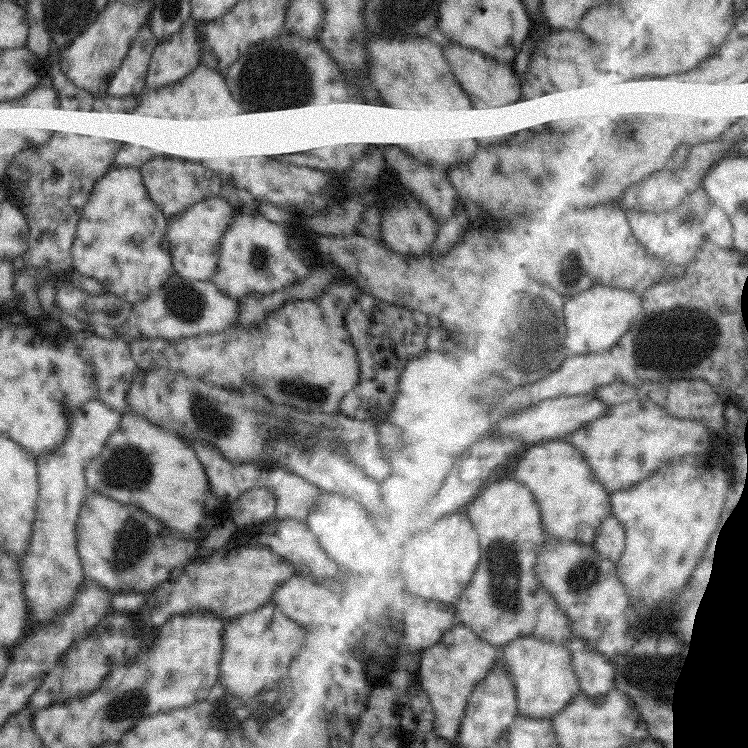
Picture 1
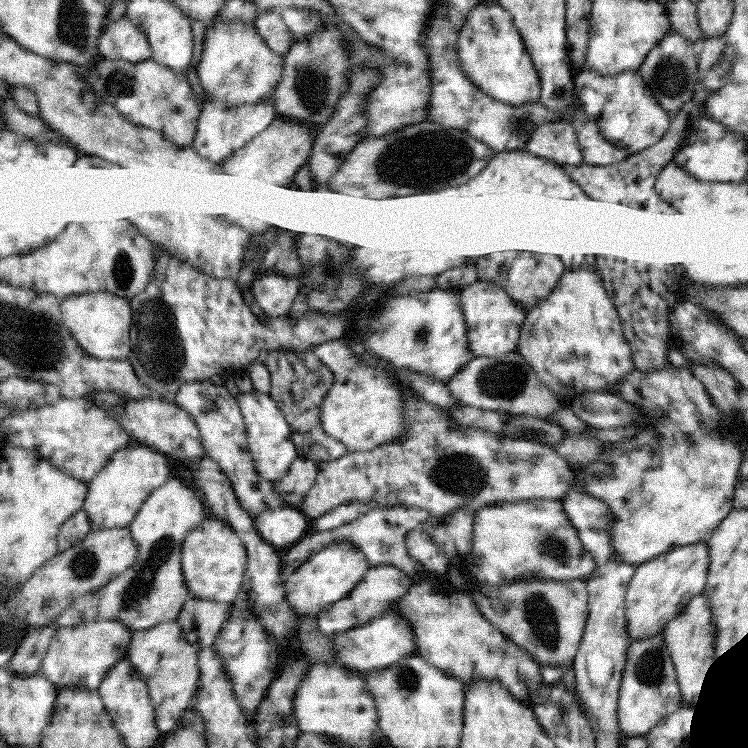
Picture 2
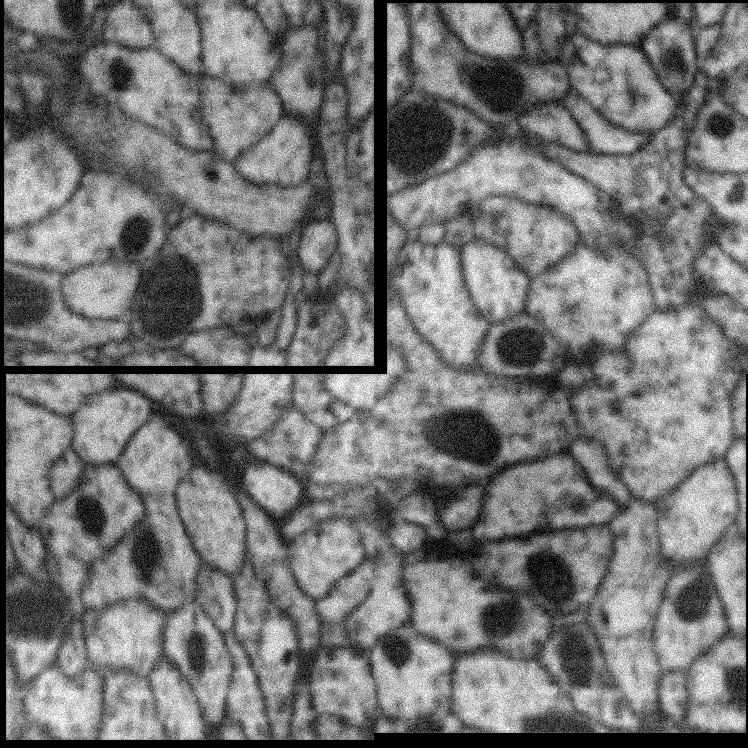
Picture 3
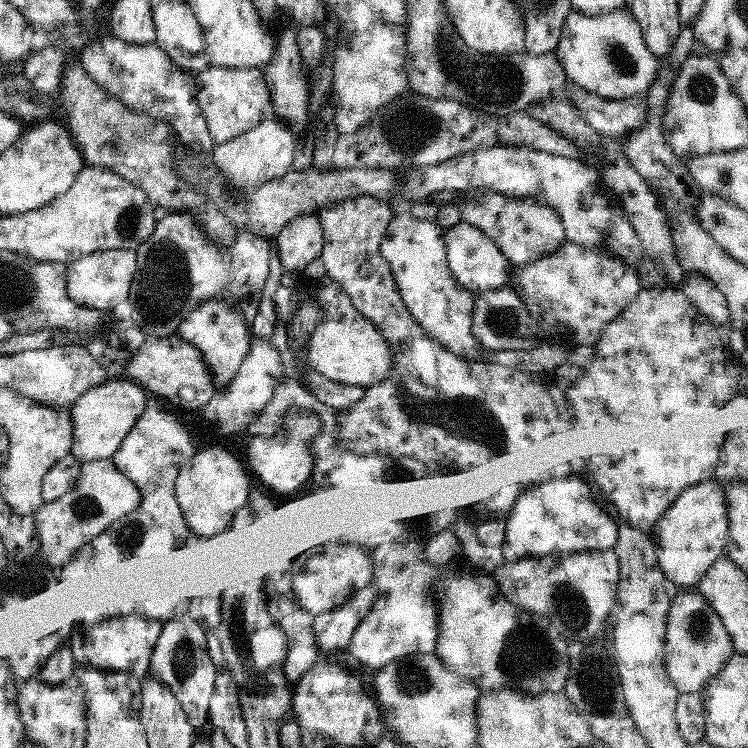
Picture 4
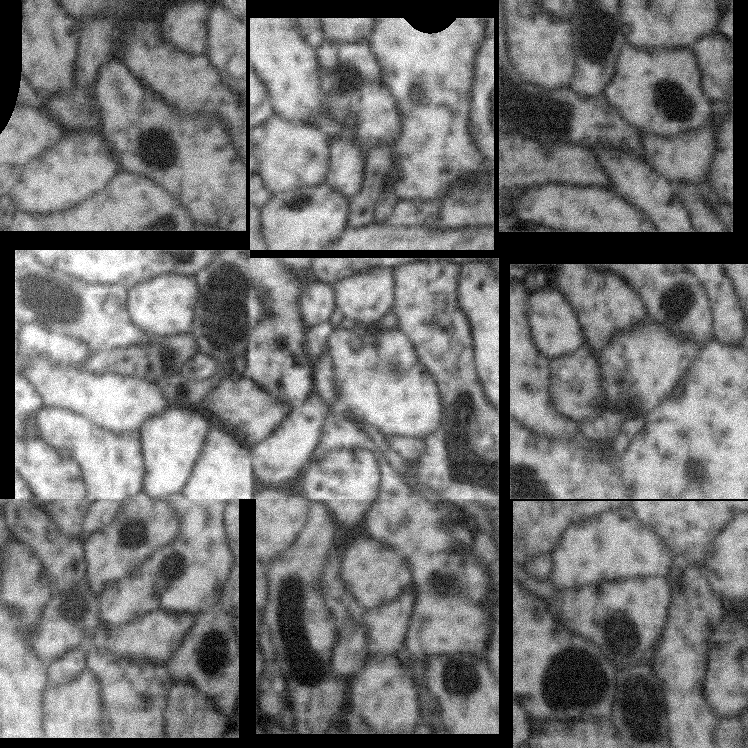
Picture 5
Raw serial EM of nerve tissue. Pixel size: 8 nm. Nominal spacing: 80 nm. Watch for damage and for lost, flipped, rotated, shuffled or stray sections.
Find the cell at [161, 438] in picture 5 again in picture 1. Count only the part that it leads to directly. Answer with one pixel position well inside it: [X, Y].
[573, 507]

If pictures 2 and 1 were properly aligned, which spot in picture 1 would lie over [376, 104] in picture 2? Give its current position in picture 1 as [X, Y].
[327, 14]

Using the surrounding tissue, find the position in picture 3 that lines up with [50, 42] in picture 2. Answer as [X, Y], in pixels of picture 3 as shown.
[50, 38]

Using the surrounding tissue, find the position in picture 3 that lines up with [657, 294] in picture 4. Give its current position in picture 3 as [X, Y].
[674, 301]

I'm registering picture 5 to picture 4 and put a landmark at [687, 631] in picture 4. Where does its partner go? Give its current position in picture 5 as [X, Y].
[731, 662]

